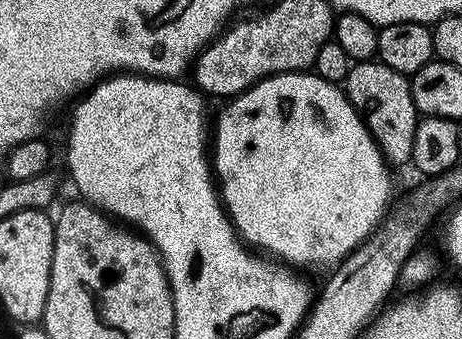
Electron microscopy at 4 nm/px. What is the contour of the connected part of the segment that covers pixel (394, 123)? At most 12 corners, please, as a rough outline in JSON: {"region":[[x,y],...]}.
{"region":[[352,62],[348,101],[388,164],[410,164],[421,118],[410,78]]}

